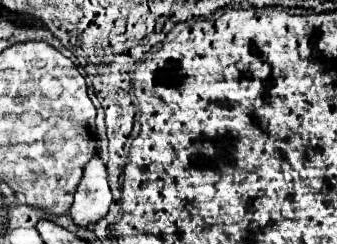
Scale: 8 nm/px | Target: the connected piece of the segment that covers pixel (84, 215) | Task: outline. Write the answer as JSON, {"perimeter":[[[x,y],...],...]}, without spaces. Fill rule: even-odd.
{"perimeter":[[[95,150],[93,158],[85,166],[81,184],[77,184],[75,200],[69,210],[75,224],[81,224],[81,226],[95,224],[99,218],[103,218],[109,212],[111,190],[105,176],[107,176],[105,164],[101,160],[99,150]]]}

